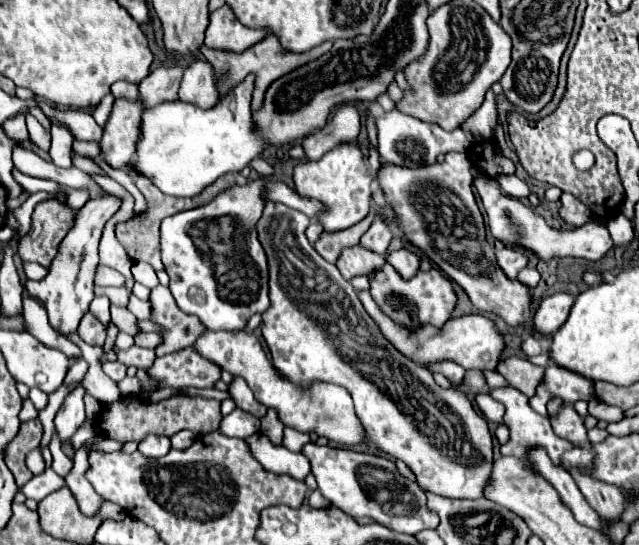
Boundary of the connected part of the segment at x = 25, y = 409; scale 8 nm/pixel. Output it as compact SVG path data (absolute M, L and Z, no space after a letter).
M29 398L23 400L22 409L19 413L19 419L21 422L27 422L31 419L38 417L38 412L36 411L34 405Z

